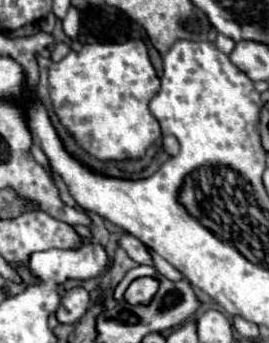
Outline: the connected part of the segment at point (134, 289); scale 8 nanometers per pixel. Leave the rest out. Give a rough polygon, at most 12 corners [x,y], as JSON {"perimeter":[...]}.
{"perimeter":[[139,277],[125,291],[129,305],[149,305],[159,279]]}

